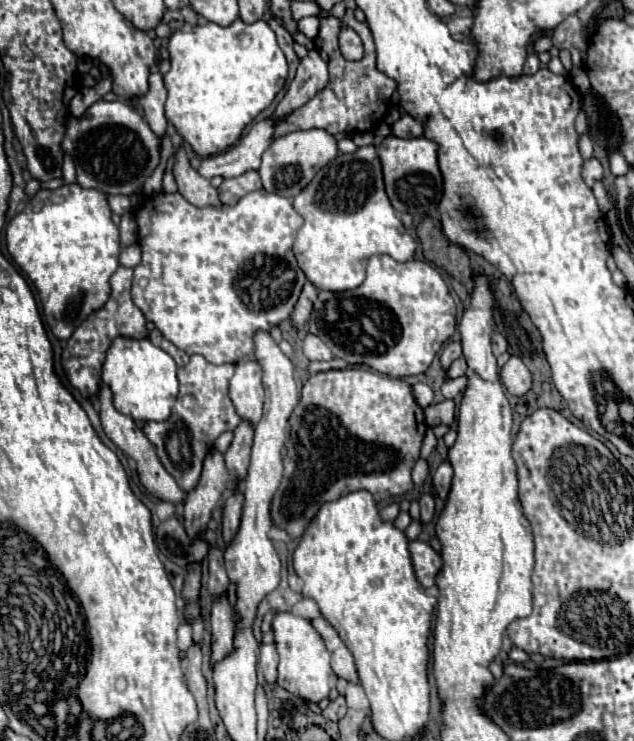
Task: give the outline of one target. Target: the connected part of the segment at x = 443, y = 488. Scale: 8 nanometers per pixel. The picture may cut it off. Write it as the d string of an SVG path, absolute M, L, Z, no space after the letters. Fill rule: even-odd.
M448 462L440 464L438 470L436 470L434 476L432 476L432 482L434 482L434 488L436 488L440 500L446 500L446 498L448 498L448 492L450 492L450 478L452 478L452 468L450 468Z

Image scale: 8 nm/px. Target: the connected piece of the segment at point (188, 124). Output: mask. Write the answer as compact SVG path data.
M238 18L228 28L206 22L186 34L174 32L168 48L170 72L164 74L168 90L166 118L202 158L228 150L246 124L268 108L286 84L288 64L266 20L246 24Z

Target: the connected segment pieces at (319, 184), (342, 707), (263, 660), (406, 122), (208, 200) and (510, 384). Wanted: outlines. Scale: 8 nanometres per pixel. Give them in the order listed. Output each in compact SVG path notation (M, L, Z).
M362 146L352 154L340 154L330 164L326 164L314 180L294 198L294 210L304 218L304 226L298 230L298 240L294 242L294 254L304 270L306 278L318 290L344 292L358 288L366 278L368 258L374 254L388 254L398 262L406 262L414 256L416 242L404 228L402 220L394 212L382 180L382 164L374 146Z
M338 696L336 700L332 700L332 702L328 704L328 708L322 712L324 718L334 720L334 722L338 722L344 714L346 714L346 702L344 702L344 696Z
M260 644L260 668L268 684L276 682L276 666L278 666L276 644Z
M404 114L398 122L392 124L392 134L398 138L412 138L412 136L422 136L424 128L410 114Z
M184 144L174 154L174 178L178 184L178 192L194 206L220 206L218 190L206 180L204 176L198 176L198 172L190 166L190 160L186 156Z
M512 356L500 370L500 380L514 396L524 396L532 388L532 374L518 356Z

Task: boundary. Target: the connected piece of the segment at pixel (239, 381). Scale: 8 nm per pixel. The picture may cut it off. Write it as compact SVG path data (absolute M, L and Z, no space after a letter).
M246 358L236 364L236 372L230 380L230 398L240 418L250 420L252 424L256 424L262 418L262 368L258 368L258 362L254 358Z

